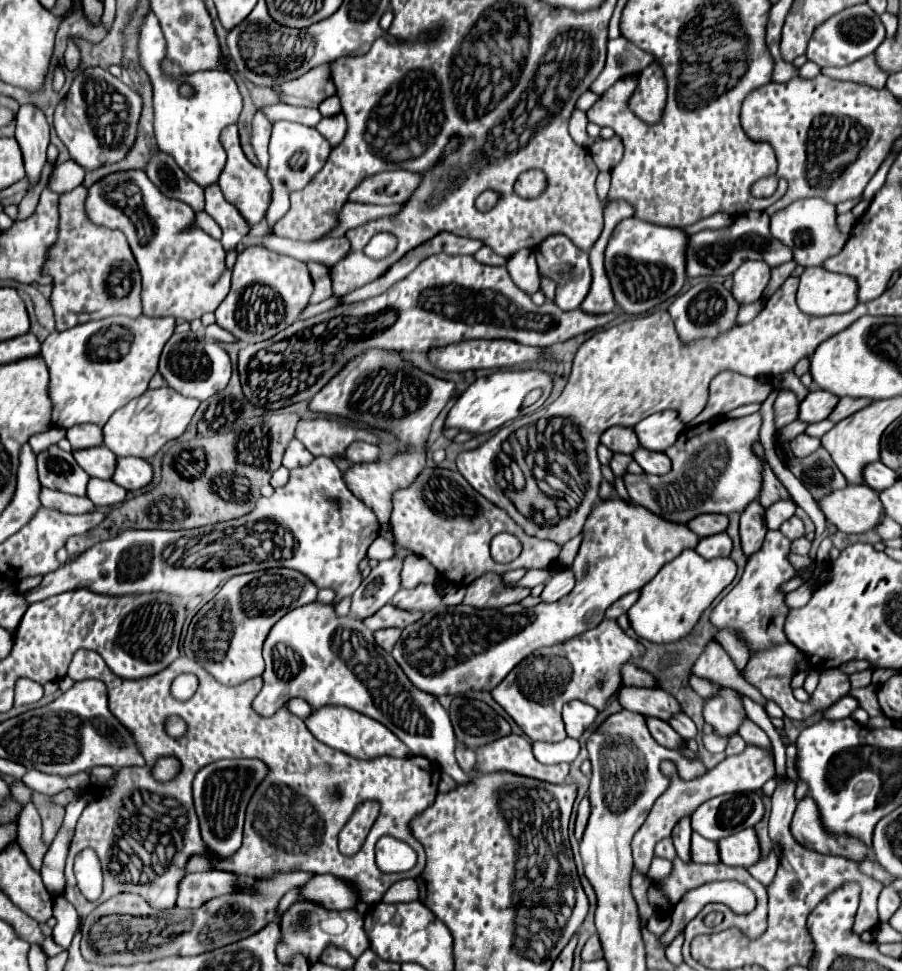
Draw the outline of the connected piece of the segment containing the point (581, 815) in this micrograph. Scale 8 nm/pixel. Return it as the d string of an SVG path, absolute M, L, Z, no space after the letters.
M584 797L580 801L580 805L578 805L578 815L576 815L576 839L578 841L582 839L582 833L586 829L588 817L590 817L590 801L588 801L588 797Z

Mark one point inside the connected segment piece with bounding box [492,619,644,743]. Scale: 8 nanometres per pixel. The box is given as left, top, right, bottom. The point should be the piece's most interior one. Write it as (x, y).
(589, 668)

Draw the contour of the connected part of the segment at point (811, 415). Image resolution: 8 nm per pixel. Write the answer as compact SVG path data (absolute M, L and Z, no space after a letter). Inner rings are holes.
M814 389L800 403L800 415L798 415L798 419L804 421L804 423L808 423L808 425L824 421L834 411L836 403L838 403L836 395L832 395L828 391L822 391L822 389Z

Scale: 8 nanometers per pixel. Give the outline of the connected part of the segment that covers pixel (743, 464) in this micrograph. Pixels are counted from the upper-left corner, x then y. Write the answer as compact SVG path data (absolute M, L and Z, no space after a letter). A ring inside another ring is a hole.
M760 413L740 417L740 419L728 419L728 421L708 421L696 427L688 427L688 431L682 431L676 445L666 451L666 455L672 459L672 471L666 475L624 475L624 485L628 489L628 495L634 503L646 507L654 515L686 525L690 519L702 515L702 513L740 513L746 509L750 501L754 501L760 493L760 461L752 453L752 443L758 441L758 429L760 429L762 417Z

